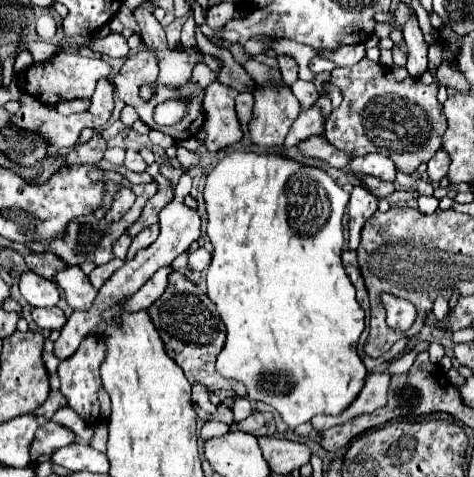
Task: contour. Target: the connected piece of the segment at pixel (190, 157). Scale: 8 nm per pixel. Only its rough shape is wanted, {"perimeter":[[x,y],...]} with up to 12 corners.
{"perimeter":[[179,147],[179,163],[191,171],[201,163],[199,153]]}

